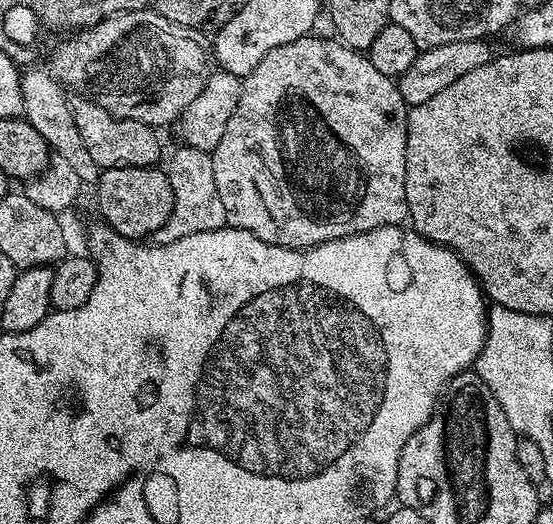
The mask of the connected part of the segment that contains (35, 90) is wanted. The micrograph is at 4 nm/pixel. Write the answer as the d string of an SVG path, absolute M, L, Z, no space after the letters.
M24 69L21 74L21 96L22 117L41 134L54 153L60 154L72 166L80 183L98 183L101 167L93 160L93 156L89 156L89 148L85 148L85 140L81 140L81 132L77 132L77 120L73 120L68 91L51 75L50 70Z

